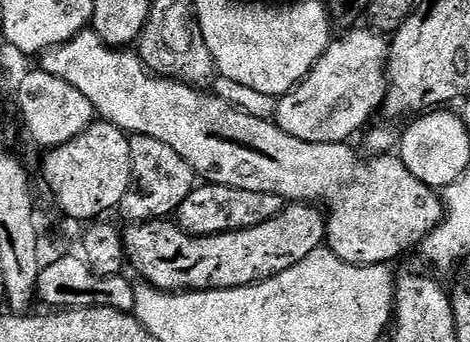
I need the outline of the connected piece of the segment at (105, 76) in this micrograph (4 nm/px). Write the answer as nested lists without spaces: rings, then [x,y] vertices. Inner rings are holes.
[[[95,29],[82,30],[78,32],[70,42],[62,43],[59,47],[54,47],[51,51],[44,52],[42,62],[44,62],[42,63],[42,69],[47,75],[53,75],[62,81],[66,81],[66,85],[74,85],[74,89],[78,89],[78,93],[84,94],[86,101],[90,101],[90,105],[94,105],[97,116],[99,116],[103,122],[112,123],[118,129],[128,132],[129,136],[145,135],[146,137],[154,137],[154,141],[162,141],[162,145],[170,145],[170,149],[174,149],[174,153],[178,153],[178,157],[182,157],[182,161],[186,161],[191,165],[192,170],[196,172],[197,176],[199,176],[204,183],[217,183],[218,185],[233,187],[234,189],[250,189],[250,193],[270,193],[271,195],[277,195],[278,198],[282,200],[293,203],[319,205],[326,212],[328,221],[327,247],[338,257],[342,257],[342,261],[346,261],[350,265],[395,264],[394,261],[399,255],[406,254],[411,247],[414,247],[414,249],[419,248],[422,242],[424,242],[424,239],[445,220],[445,203],[443,198],[438,194],[437,188],[428,187],[414,177],[400,159],[399,154],[385,153],[382,155],[372,155],[371,157],[367,157],[368,159],[363,159],[363,157],[352,148],[352,145],[348,143],[311,143],[310,141],[298,141],[298,137],[290,137],[290,133],[286,133],[282,128],[276,126],[273,120],[250,117],[250,113],[246,113],[242,109],[230,105],[227,101],[220,98],[219,94],[209,93],[207,90],[197,89],[195,87],[187,87],[184,83],[178,83],[174,79],[162,79],[159,75],[152,74],[135,50],[110,46]]]

